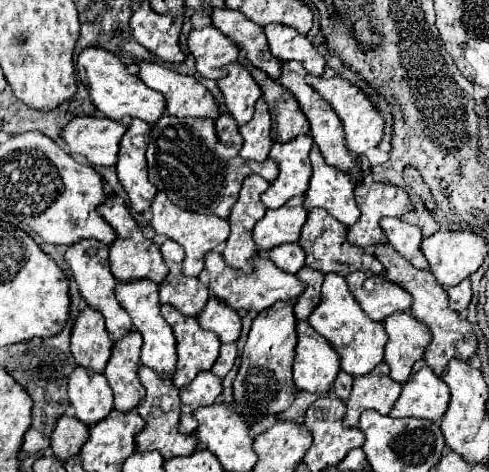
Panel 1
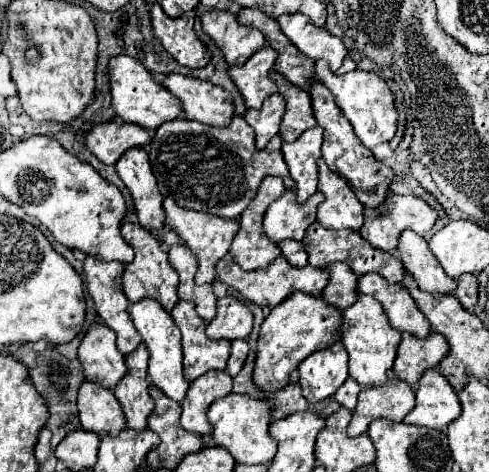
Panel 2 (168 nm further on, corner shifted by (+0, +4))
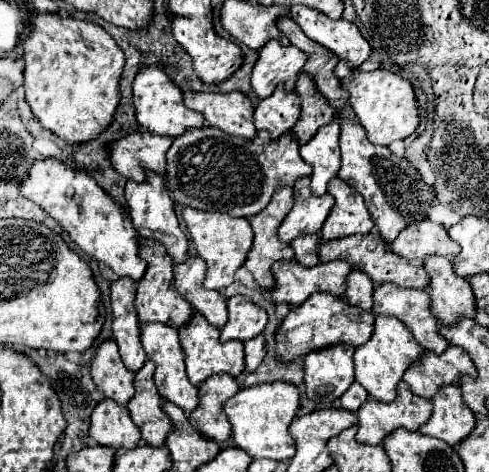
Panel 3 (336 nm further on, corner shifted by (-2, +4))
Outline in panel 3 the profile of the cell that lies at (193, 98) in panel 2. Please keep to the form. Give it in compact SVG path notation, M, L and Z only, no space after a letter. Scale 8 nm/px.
M240 91L232 93L192 93L184 99L188 109L194 109L206 117L210 127L222 129L230 135L254 139L254 105L248 95Z

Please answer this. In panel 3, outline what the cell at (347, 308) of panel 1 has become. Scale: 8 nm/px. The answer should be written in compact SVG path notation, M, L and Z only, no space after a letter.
M386 315L376 317L372 339L368 343L356 347L356 353L354 353L356 381L368 391L370 397L390 403L396 399L398 383L400 383L404 371L408 367L412 367L414 363L418 363L422 355L424 355L424 349L418 345L412 331L406 329L402 321L398 321L396 317L386 317Z

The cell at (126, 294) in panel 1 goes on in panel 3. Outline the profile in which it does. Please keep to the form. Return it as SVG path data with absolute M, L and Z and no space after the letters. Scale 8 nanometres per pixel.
M144 323L142 325L142 345L144 351L148 353L148 357L156 363L156 373L154 373L154 381L158 387L158 393L162 395L162 399L178 405L184 411L194 411L198 407L198 389L188 381L186 375L186 365L184 365L184 355L182 355L182 347L178 341L178 331L162 325L162 323Z

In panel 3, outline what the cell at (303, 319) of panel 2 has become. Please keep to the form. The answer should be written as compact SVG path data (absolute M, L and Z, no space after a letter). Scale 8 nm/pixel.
M314 293L302 305L294 307L278 329L278 361L294 361L300 355L308 355L314 349L322 349L336 343L352 343L364 345L374 331L374 315L360 307L352 307L342 297L334 297L330 293Z

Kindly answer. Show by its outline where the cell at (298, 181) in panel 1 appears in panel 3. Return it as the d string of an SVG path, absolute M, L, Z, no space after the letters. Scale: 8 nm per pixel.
M338 119L324 125L306 145L300 147L300 157L314 167L312 173L312 193L324 195L328 191L330 179L338 175L340 167L340 147L338 147L340 123Z

